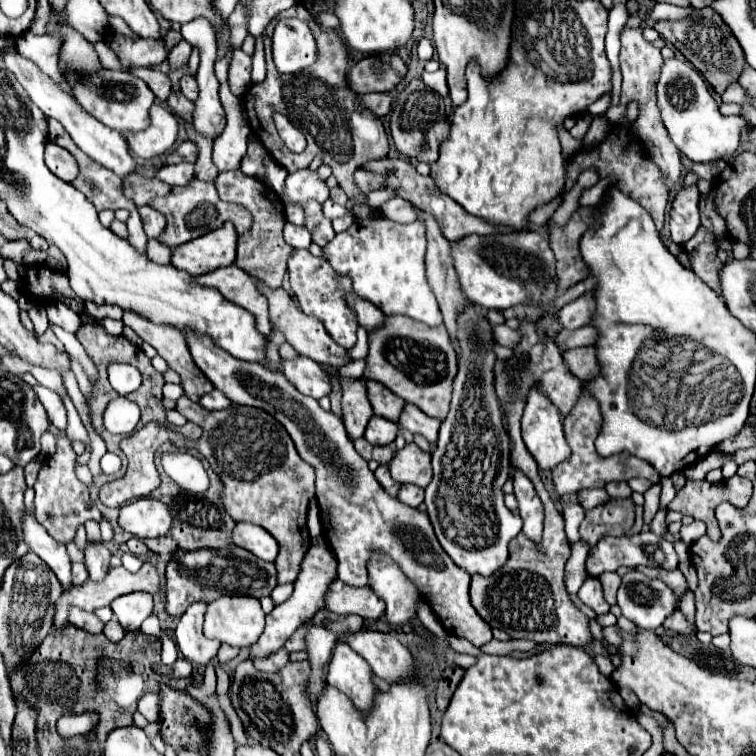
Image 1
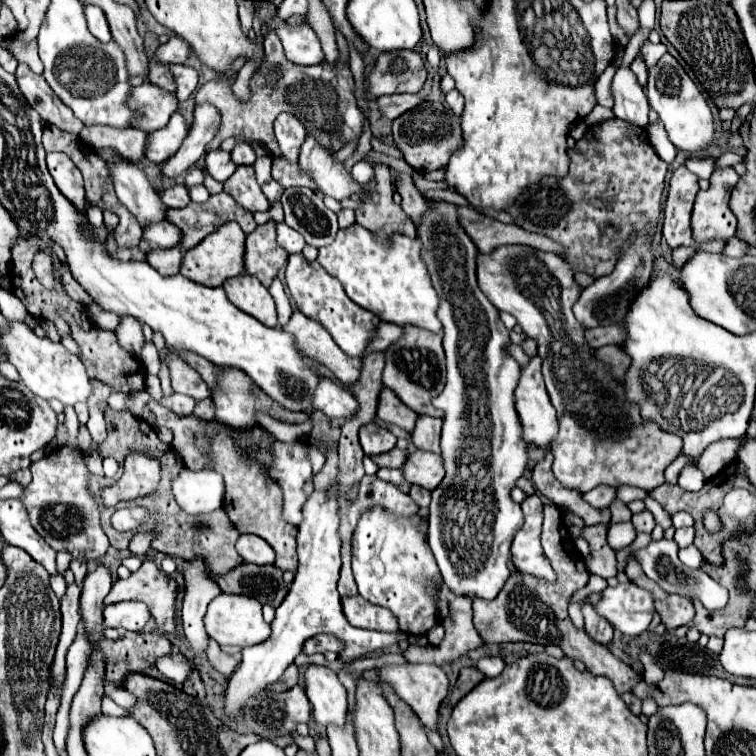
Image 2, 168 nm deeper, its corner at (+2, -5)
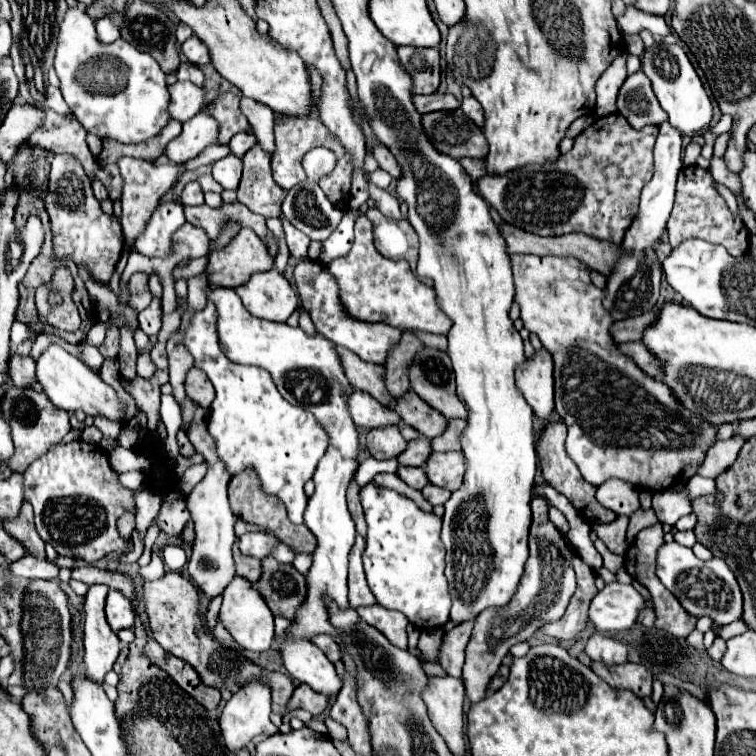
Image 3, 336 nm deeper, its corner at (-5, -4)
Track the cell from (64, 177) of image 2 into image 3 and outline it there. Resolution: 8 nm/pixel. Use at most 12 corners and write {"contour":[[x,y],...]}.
{"contour":[[58,154],[44,198],[56,260],[108,284],[124,250],[82,164]]}

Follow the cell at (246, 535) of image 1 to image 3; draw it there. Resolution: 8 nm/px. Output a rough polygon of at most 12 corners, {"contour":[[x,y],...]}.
{"contour":[[250,532],[238,538],[242,554],[280,562],[294,562],[290,546],[276,538]]}

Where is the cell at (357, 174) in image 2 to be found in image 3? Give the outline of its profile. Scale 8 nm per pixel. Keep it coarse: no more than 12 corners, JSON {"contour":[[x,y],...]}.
{"contour":[[378,168],[369,174],[369,179],[376,186],[387,189],[392,177]]}

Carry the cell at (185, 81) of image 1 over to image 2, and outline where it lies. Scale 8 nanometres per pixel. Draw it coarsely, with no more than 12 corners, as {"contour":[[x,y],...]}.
{"contour":[[171,65],[177,99],[185,101],[197,89],[197,71]]}

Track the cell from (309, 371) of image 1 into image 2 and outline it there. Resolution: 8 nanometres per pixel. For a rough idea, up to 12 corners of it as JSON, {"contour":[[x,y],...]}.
{"contour":[[327,377],[311,397],[313,409],[327,417],[351,417],[353,395]]}

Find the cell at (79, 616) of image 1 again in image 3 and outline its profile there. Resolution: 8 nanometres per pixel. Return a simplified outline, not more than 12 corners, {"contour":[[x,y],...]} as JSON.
{"contour":[[24,556],[10,564],[22,578],[58,578],[58,566]]}

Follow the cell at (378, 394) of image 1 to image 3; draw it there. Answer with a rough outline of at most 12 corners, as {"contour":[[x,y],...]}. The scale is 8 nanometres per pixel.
{"contour":[[412,390],[394,410],[426,438],[446,430],[448,420]]}

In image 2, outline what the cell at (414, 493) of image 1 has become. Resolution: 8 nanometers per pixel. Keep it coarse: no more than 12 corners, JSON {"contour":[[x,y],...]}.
{"contour":[[411,485],[409,497],[419,507],[427,507],[431,499],[429,491]]}

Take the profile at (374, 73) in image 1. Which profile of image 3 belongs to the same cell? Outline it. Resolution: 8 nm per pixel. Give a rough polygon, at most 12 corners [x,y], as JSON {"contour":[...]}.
{"contour":[[398,46],[414,94],[438,90],[438,48]]}

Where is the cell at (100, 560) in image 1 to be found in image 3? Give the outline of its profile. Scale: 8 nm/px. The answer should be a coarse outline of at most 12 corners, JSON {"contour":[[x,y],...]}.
{"contour":[[108,586],[84,598],[84,676],[98,684],[120,654],[104,614]]}

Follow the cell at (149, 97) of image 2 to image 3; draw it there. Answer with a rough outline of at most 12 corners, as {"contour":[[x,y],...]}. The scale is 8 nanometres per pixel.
{"contour":[[192,82],[170,90],[170,116],[186,122],[206,106],[206,90]]}

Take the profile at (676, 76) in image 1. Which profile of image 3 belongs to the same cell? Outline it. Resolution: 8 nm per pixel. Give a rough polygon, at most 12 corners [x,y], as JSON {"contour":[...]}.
{"contour":[[660,42],[640,56],[670,124],[706,130],[712,104],[686,52]]}

